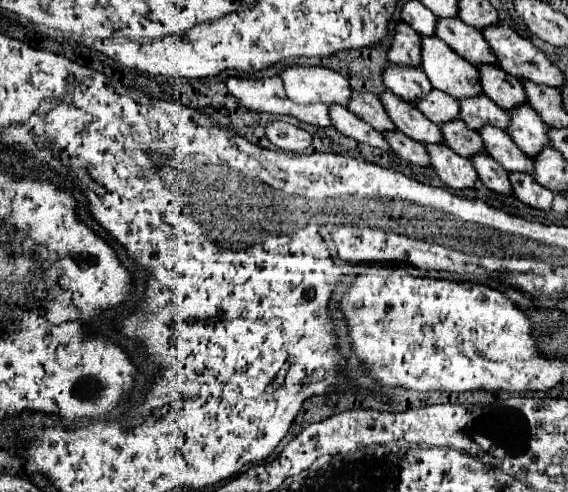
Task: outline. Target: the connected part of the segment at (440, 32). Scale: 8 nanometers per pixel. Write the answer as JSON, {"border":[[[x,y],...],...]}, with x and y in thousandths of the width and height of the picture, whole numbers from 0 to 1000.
{"border":[[[771,37],[768,73],[835,134],[873,130],[873,114],[866,110],[859,85],[849,77],[849,65],[831,61],[831,53],[810,45],[810,37],[796,37],[796,41]]]}

